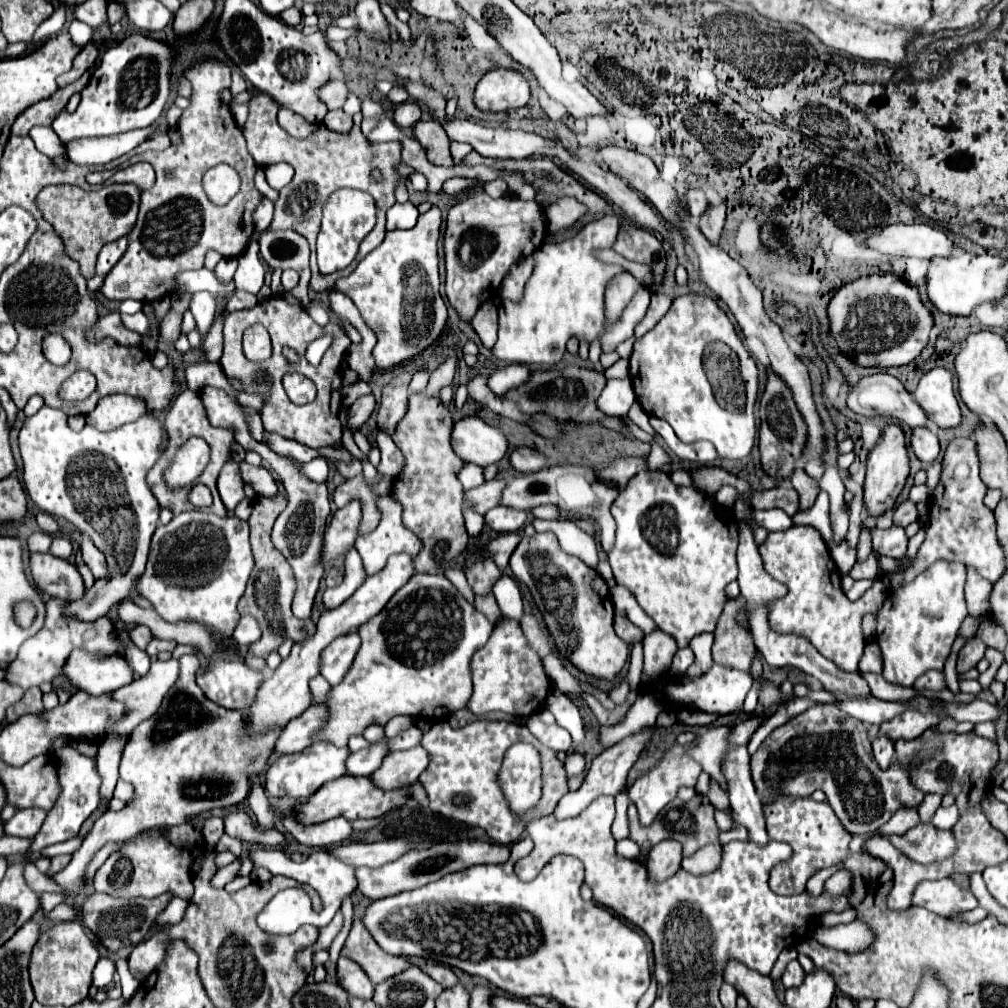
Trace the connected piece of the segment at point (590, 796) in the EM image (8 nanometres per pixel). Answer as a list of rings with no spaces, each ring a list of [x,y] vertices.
[[[654,728],[644,730],[644,732],[640,732],[640,734],[634,734],[634,736],[628,736],[628,738],[624,738],[622,742],[614,744],[612,748],[604,750],[600,756],[596,756],[594,762],[592,762],[592,766],[590,766],[590,770],[588,770],[588,774],[586,774],[584,784],[582,784],[578,790],[568,792],[568,794],[564,794],[564,798],[560,798],[560,802],[558,802],[556,810],[554,810],[556,818],[572,818],[572,816],[582,814],[598,796],[604,796],[604,794],[606,794],[606,796],[618,796],[618,794],[626,792],[628,772],[630,772],[632,764],[636,762],[640,750],[644,748],[644,744],[648,742],[648,738],[652,736],[652,730],[654,730]]]

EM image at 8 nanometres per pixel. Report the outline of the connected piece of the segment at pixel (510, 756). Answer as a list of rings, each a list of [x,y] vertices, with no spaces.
[[[514,744],[504,754],[504,762],[498,774],[498,786],[510,810],[524,818],[542,798],[542,760],[532,744]]]

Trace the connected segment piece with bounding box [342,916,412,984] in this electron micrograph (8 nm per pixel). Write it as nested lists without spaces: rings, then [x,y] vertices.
[[[354,916],[354,920],[352,920],[350,934],[342,948],[342,956],[348,956],[354,962],[358,962],[374,984],[394,978],[396,974],[400,974],[412,966],[408,962],[408,958],[392,956],[392,954],[380,950],[378,942],[372,938],[372,934],[368,934],[368,928],[364,926],[360,916]]]

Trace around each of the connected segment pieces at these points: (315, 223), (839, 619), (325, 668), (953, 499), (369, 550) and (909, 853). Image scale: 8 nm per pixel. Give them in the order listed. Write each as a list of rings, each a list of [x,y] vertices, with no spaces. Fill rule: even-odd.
[[[256,94],[250,100],[250,120],[244,124],[244,138],[248,142],[248,152],[252,154],[252,158],[258,164],[276,164],[276,162],[288,162],[296,174],[294,174],[294,188],[282,188],[278,202],[274,204],[274,220],[270,224],[270,230],[294,230],[298,234],[302,234],[310,248],[312,248],[312,256],[310,256],[310,268],[312,268],[312,280],[310,286],[314,290],[328,290],[334,286],[336,278],[350,274],[356,264],[370,253],[372,248],[380,245],[386,236],[386,210],[396,202],[394,192],[398,182],[404,178],[396,166],[402,164],[402,144],[400,142],[370,142],[358,126],[352,126],[350,132],[346,134],[338,134],[328,130],[326,126],[320,126],[320,130],[316,134],[310,134],[304,140],[296,140],[294,136],[290,136],[276,120],[276,104],[272,102],[270,96],[266,94]],[[374,168],[380,168],[386,182],[382,184],[374,184],[370,180],[370,172]],[[338,188],[358,188],[364,190],[368,194],[374,196],[377,206],[377,224],[372,230],[372,234],[368,234],[360,243],[359,251],[352,261],[352,266],[348,266],[346,270],[340,270],[336,274],[320,274],[318,266],[316,266],[316,252],[314,252],[314,244],[316,244],[316,234],[320,230],[320,210],[324,200]]]
[[[790,526],[782,532],[770,532],[766,542],[758,548],[764,568],[778,582],[788,586],[788,594],[776,600],[770,608],[770,628],[778,634],[806,636],[814,648],[828,656],[844,670],[858,670],[858,660],[864,652],[864,636],[860,620],[866,612],[876,612],[887,598],[882,581],[875,581],[856,602],[842,596],[841,575],[820,534],[812,526]]]
[[[346,634],[332,640],[330,646],[324,650],[320,674],[330,682],[330,686],[340,684],[342,678],[348,674],[358,648],[360,648],[360,636]]]
[[[954,438],[944,452],[944,472],[940,486],[930,496],[930,526],[926,540],[916,554],[916,562],[910,570],[888,576],[884,584],[888,588],[902,586],[904,582],[910,582],[920,570],[928,568],[940,558],[970,564],[980,572],[980,576],[996,582],[1004,574],[1004,554],[996,540],[994,514],[982,504],[984,494],[986,486],[980,478],[980,456],[976,454],[976,442],[972,438]]]
[[[382,496],[378,508],[382,512],[378,528],[356,538],[356,550],[360,552],[368,574],[380,572],[392,554],[406,552],[416,556],[424,546],[422,540],[404,526],[402,506],[396,500]]]
[[[918,824],[904,836],[884,836],[906,858],[920,863],[932,863],[946,859],[956,852],[956,838],[952,830],[938,830],[932,824]]]

